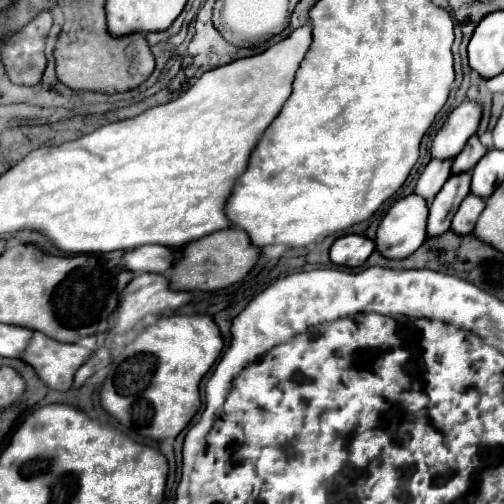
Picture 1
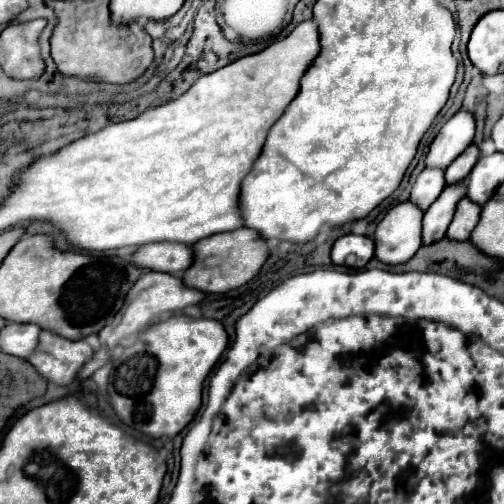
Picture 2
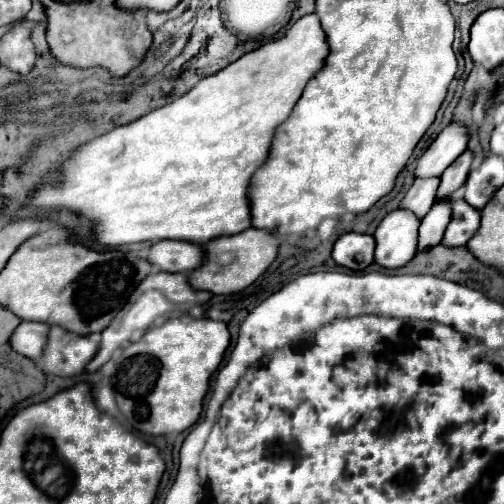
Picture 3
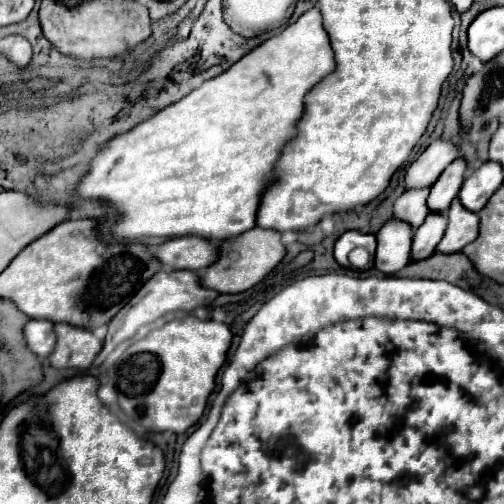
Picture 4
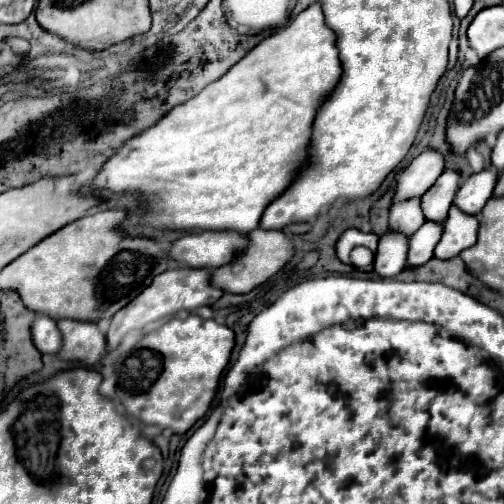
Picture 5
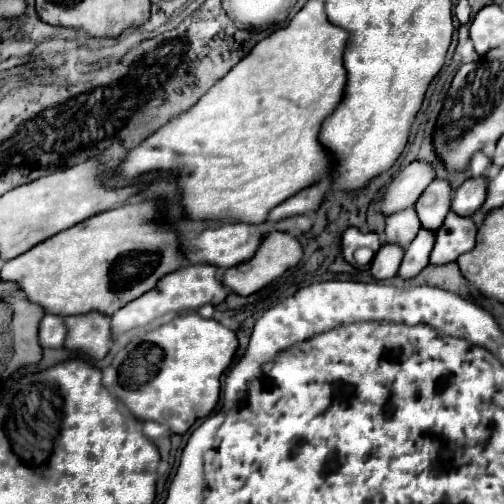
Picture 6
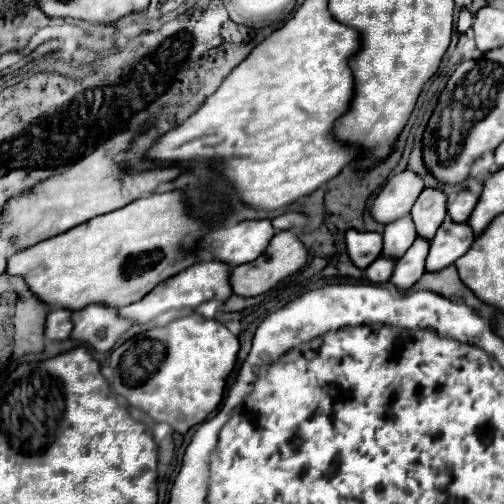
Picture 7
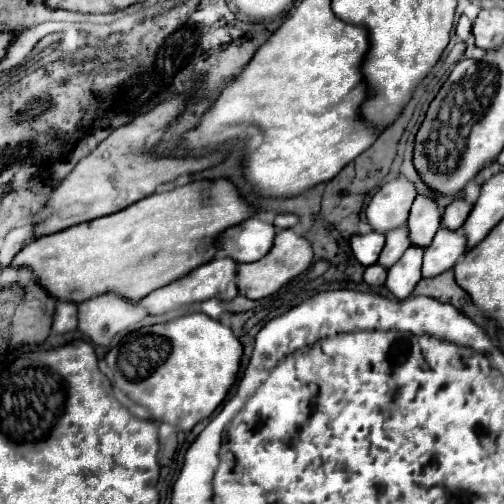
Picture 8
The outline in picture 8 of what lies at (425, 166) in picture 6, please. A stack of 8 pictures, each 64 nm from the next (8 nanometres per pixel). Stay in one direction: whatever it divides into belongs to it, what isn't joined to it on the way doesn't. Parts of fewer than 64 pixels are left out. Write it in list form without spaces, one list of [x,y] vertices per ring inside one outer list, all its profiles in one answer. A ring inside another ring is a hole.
[[[406,176],[390,180],[370,200],[366,208],[368,224],[376,232],[388,232],[402,226],[408,220],[408,212],[416,196],[416,186]]]

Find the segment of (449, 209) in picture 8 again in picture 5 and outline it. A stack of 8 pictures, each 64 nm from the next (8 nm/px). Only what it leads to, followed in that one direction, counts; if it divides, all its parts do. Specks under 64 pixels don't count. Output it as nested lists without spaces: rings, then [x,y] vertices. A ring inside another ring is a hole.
[[[490,168],[468,176],[458,188],[454,204],[466,214],[478,214],[484,208],[484,204],[492,198],[496,180],[498,180],[498,172]]]

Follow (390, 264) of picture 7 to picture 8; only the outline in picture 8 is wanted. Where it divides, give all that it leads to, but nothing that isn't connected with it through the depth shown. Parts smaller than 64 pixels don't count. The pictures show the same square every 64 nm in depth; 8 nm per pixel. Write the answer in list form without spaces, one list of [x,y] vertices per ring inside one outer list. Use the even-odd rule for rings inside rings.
[[[372,264],[364,270],[364,282],[370,286],[380,286],[386,282],[386,274],[388,274],[388,268],[380,264]]]

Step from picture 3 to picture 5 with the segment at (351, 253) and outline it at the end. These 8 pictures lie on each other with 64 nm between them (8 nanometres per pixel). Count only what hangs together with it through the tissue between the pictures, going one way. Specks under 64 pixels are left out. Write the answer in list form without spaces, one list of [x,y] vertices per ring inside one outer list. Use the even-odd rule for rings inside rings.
[[[350,228],[346,230],[338,242],[336,242],[336,256],[340,262],[344,264],[350,264],[348,256],[350,256],[350,250],[356,248],[356,246],[366,246],[370,248],[372,252],[376,252],[376,246],[378,246],[378,236],[376,234],[366,234],[366,232],[360,232],[356,228]]]

